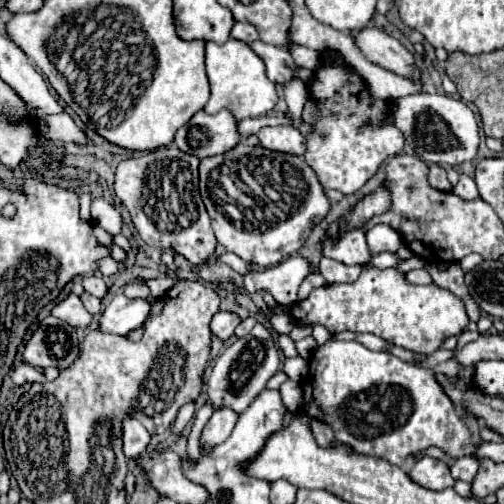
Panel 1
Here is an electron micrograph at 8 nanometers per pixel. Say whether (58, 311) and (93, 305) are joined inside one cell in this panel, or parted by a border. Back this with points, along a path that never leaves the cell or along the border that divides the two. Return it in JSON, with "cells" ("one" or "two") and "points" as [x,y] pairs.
{"cells":"two","points":[[79,296],[80,301],[83,303],[83,306],[87,309],[87,312],[91,313],[96,317]]}

